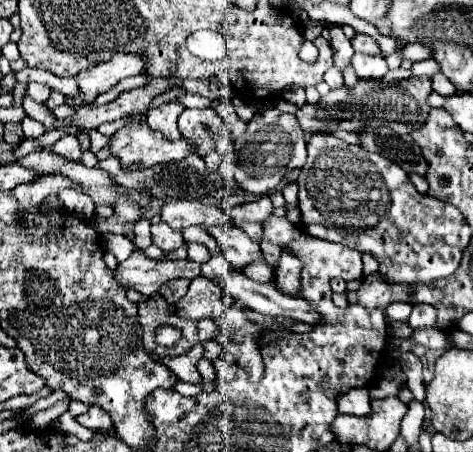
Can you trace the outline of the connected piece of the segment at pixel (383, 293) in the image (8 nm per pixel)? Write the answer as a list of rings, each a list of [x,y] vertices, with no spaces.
[[[369,274],[365,276],[365,282],[361,284],[359,292],[345,290],[349,304],[363,304],[365,308],[379,308],[385,310],[393,300],[401,300],[413,304],[411,300],[405,300],[405,284],[389,284],[385,282],[379,274]]]

